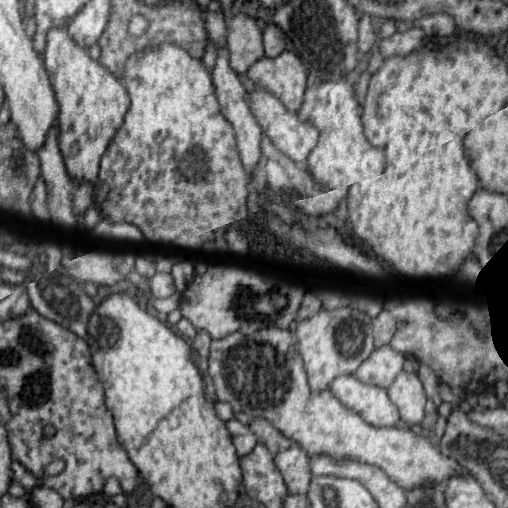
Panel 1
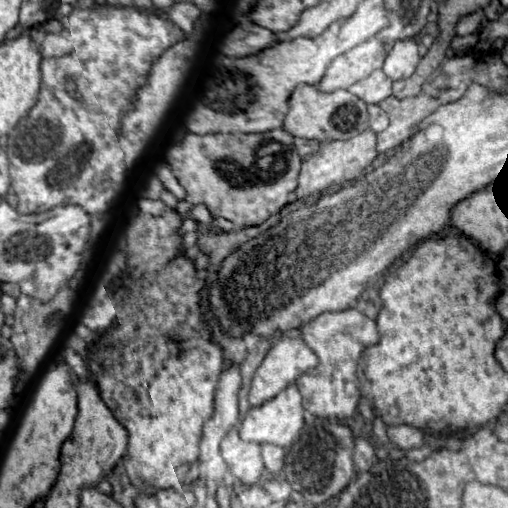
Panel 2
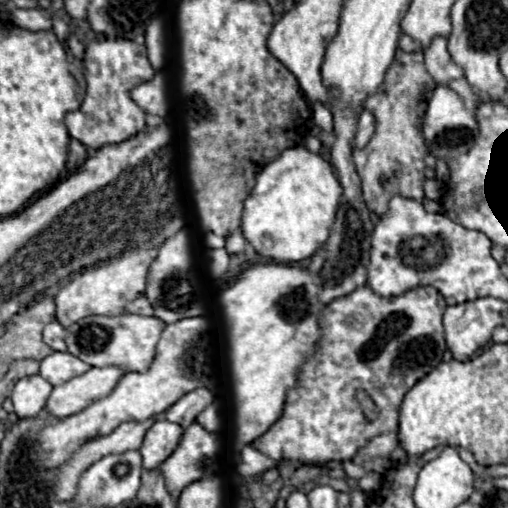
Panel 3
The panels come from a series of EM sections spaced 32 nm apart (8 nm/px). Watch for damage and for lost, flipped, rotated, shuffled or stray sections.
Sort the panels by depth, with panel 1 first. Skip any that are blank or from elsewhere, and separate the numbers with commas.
1, 3, 2

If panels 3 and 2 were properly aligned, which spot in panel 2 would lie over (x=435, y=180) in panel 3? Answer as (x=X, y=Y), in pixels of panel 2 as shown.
(x=4, y=314)

